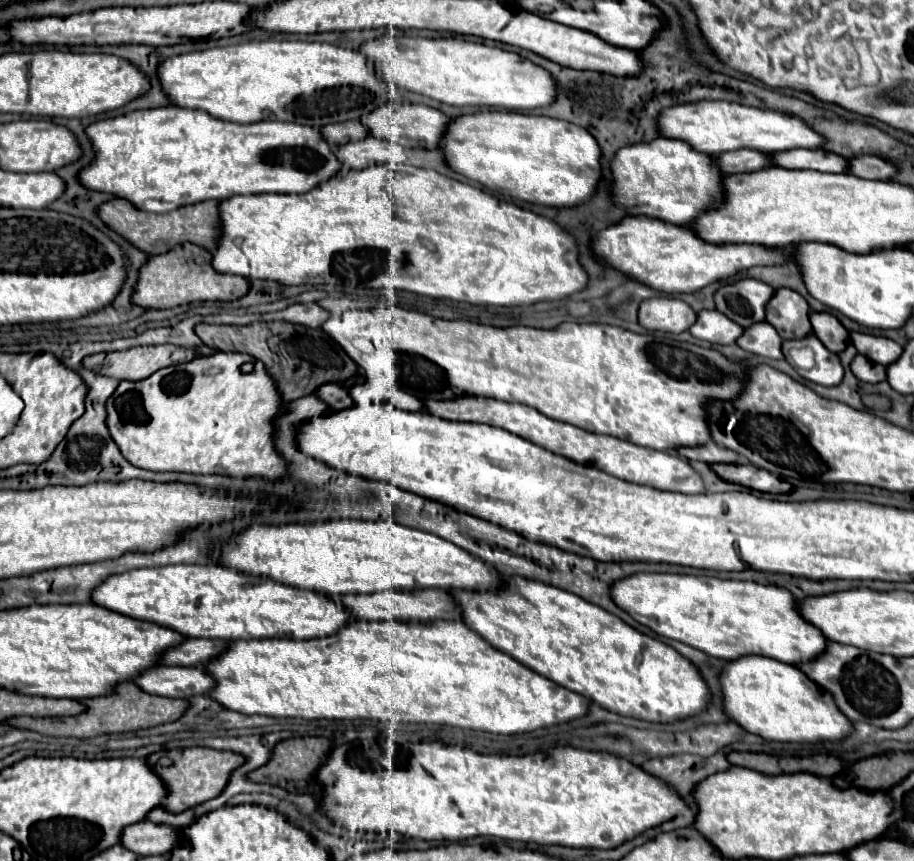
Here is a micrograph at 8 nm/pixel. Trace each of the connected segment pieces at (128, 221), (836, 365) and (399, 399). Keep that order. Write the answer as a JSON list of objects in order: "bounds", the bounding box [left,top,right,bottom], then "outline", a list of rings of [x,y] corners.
[{"bounds":[96,198,220,256],"outline":[[[112,198],[112,200],[102,202],[96,208],[96,214],[110,230],[120,234],[126,242],[130,242],[132,246],[136,246],[138,250],[142,250],[148,256],[158,254],[158,252],[168,252],[172,246],[182,244],[182,242],[192,242],[196,246],[206,248],[208,252],[214,252],[216,238],[220,234],[220,230],[218,230],[218,202],[216,200],[182,206],[172,212],[166,212],[166,214],[152,214],[152,212],[136,210],[126,200]]]},{"bounds":[782,334,844,386],"outline":[[[808,334],[800,340],[786,340],[782,344],[782,350],[788,356],[790,348],[802,348],[802,346],[810,346],[814,350],[816,364],[812,370],[798,368],[798,374],[804,376],[806,380],[812,380],[812,382],[822,384],[822,386],[838,386],[842,382],[842,376],[844,376],[844,368],[840,364],[840,358],[834,352],[830,352],[814,334]]]},{"bounds":[390,390,426,412],"outline":[[[396,390],[390,398],[390,402],[400,408],[400,410],[408,410],[408,412],[424,412],[426,408],[422,406],[422,400],[418,400],[416,396],[410,396],[408,392],[402,392],[402,390]]]}]

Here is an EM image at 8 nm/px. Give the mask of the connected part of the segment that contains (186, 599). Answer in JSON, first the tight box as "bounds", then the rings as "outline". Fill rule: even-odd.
{"bounds":[92,564,354,640],"outline":[[[174,564],[174,566],[158,566],[158,568],[138,568],[138,570],[114,574],[94,588],[92,602],[112,612],[130,616],[134,620],[144,620],[170,628],[182,634],[184,638],[212,638],[212,640],[320,638],[338,632],[340,626],[354,620],[350,616],[342,616],[342,612],[338,612],[338,608],[334,608],[334,604],[326,600],[326,594],[290,588],[270,578],[250,578],[230,568],[222,568],[218,564]]]}

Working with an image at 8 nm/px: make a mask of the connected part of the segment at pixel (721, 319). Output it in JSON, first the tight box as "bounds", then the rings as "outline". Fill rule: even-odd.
{"bounds":[688,310,744,344],"outline":[[[702,310],[698,312],[696,324],[688,332],[694,338],[712,344],[734,344],[744,330],[738,324],[734,324],[728,316],[722,316],[722,312],[718,310]]]}

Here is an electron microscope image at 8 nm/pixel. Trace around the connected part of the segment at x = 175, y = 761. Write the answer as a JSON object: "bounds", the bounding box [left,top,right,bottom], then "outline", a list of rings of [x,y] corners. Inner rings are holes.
{"bounds":[146,748,244,812],"outline":[[[174,748],[174,750],[162,750],[146,758],[152,770],[164,780],[168,788],[168,796],[162,802],[162,808],[170,812],[184,812],[188,808],[194,808],[206,800],[212,800],[220,796],[220,792],[226,788],[230,774],[244,764],[244,756],[236,752],[220,752],[212,748]]]}

